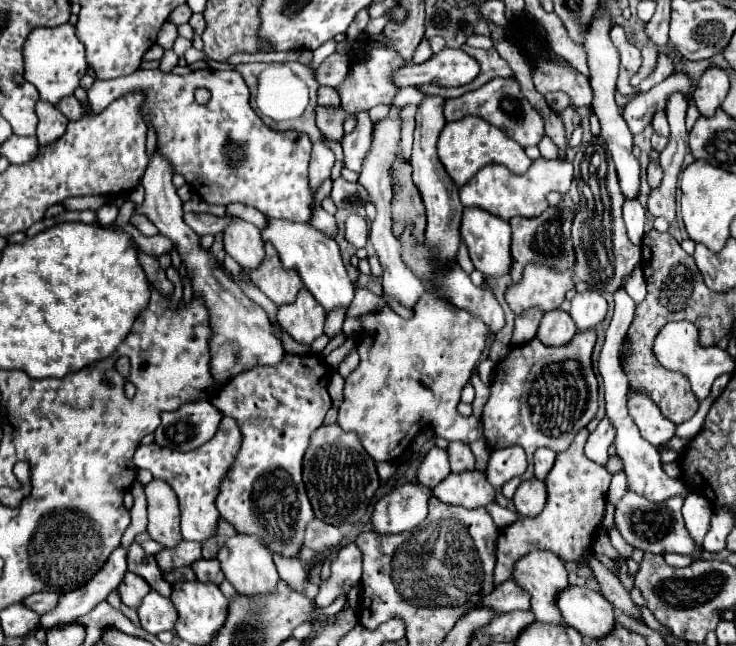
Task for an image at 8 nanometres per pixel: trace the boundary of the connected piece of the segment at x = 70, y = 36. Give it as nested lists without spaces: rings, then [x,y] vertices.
[[[70,23],[52,29],[48,27],[32,29],[24,43],[24,63],[26,81],[30,81],[38,89],[42,101],[48,101],[52,105],[56,105],[62,97],[74,95],[88,67],[84,43],[76,37],[76,29]]]

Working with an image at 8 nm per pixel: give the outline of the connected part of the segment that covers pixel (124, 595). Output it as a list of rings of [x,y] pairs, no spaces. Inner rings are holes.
[[[128,571],[124,581],[120,583],[118,593],[120,593],[120,599],[124,605],[136,609],[136,607],[140,607],[140,601],[144,599],[144,595],[150,593],[150,585],[142,577],[138,577],[136,573]]]

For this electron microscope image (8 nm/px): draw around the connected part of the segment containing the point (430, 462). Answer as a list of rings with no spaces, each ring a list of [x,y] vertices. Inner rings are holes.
[[[430,449],[428,455],[424,457],[422,465],[418,467],[418,479],[424,487],[434,489],[440,481],[444,481],[444,477],[448,477],[450,473],[450,465],[448,465],[448,453],[444,449]]]

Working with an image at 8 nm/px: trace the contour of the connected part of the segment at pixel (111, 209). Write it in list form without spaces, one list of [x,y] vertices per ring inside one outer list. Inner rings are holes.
[[[104,205],[104,207],[100,207],[100,209],[96,211],[96,215],[98,215],[100,225],[110,225],[110,223],[116,221],[116,217],[118,217],[118,207],[114,207],[114,205]]]

